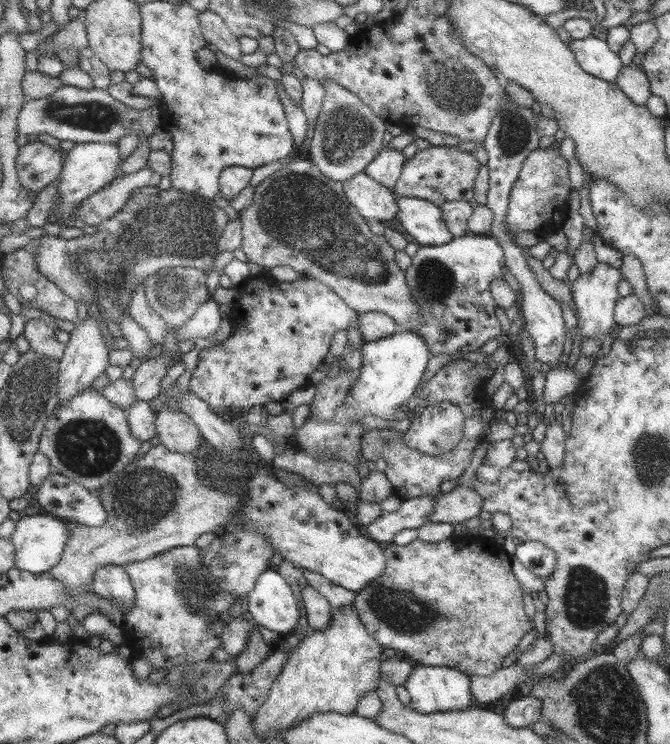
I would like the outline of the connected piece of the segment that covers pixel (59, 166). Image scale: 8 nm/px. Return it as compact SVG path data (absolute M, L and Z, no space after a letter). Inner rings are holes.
M38 140L20 147L16 162L22 185L37 193L53 184L64 169L61 150Z

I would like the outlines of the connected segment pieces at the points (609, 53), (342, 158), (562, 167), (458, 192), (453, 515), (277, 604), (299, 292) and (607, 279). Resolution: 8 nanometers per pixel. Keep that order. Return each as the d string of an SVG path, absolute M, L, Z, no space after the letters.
M592 36L582 40L570 40L566 45L587 74L605 82L614 82L622 70L618 53L606 46L606 42Z
M325 81L322 86L326 90L326 96L319 116L314 120L314 135L306 142L305 156L327 178L343 182L363 171L383 148L381 136L385 125L355 94L341 88L337 81Z
M556 144L534 150L523 160L518 178L510 190L506 226L515 235L519 232L534 232L543 237L559 230L565 222L571 191L571 162L563 158L563 150L557 149Z
M438 146L417 151L406 159L401 176L391 187L397 197L413 197L441 206L452 200L469 201L473 198L472 188L477 171L481 165L469 151L461 151L457 147Z
M456 486L447 494L440 494L435 499L434 510L427 523L437 521L459 524L477 517L481 510L478 492L471 488Z
M266 569L255 582L255 587L244 598L251 621L271 632L283 634L294 628L299 618L297 600L277 572Z
M261 275L257 276L255 279L247 280L237 288L237 291L238 294L227 316L227 319L230 321L231 333L226 339L220 342L220 345L203 349L198 353L195 368L193 368L188 381L188 390L199 398L199 400L203 400L211 411L227 420L230 420L235 412L246 413L248 408L255 406L255 404L266 404L270 401L283 402L291 392L305 387L307 380L309 380L309 374L311 374L319 364L324 364L323 360L325 360L325 356L327 356L327 348L329 348L329 342L331 342L333 332L345 330L345 328L349 328L349 326L354 326L355 324L358 327L359 318L357 311L348 307L337 295L333 294L329 287L326 287L322 282L313 278L306 278L306 275L303 275L302 279L297 279L297 281L291 281L289 283L277 281L272 276Z
M598 262L585 274L575 273L572 275L570 291L576 308L577 327L580 328L581 336L603 336L609 334L609 326L613 326L613 306L621 296L618 292L619 281L622 280L619 269L613 268L606 263Z

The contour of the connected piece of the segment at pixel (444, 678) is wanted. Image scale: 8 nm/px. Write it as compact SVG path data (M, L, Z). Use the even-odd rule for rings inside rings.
M416 664L403 685L409 694L409 707L419 714L460 711L473 704L470 676L451 667Z

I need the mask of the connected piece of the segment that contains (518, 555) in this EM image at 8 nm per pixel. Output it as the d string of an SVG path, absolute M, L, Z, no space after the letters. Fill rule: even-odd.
M533 540L516 546L513 556L529 573L543 578L550 577L558 566L554 551L543 543Z

